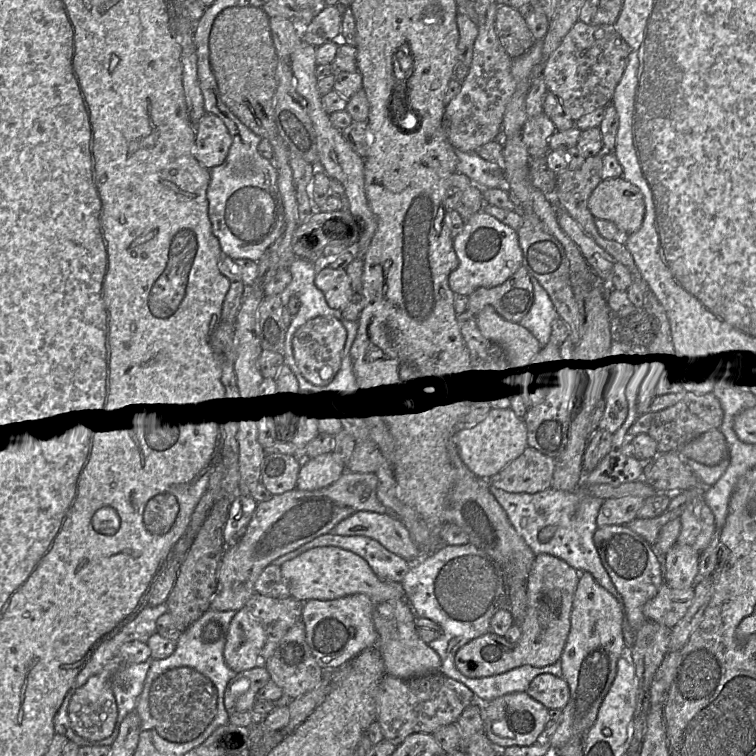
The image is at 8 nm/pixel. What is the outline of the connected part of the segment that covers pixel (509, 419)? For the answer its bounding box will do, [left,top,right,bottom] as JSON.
[454,408,528,479]

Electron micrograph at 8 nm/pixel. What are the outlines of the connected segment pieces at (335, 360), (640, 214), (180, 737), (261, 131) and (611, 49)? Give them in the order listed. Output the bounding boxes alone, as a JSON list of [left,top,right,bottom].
[[293,316,347,383],[587,177,645,234],[149,666,218,743],[209,3,279,143],[542,21,630,121]]

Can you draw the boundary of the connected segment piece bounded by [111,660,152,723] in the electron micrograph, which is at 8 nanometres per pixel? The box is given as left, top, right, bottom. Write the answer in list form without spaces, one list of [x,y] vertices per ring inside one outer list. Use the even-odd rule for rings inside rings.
[[[151,661],[127,665],[125,669],[121,669],[111,677],[118,708],[118,723],[130,712],[136,711]]]

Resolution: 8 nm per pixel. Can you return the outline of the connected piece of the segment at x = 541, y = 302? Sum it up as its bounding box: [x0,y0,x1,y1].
[519,275,559,346]

